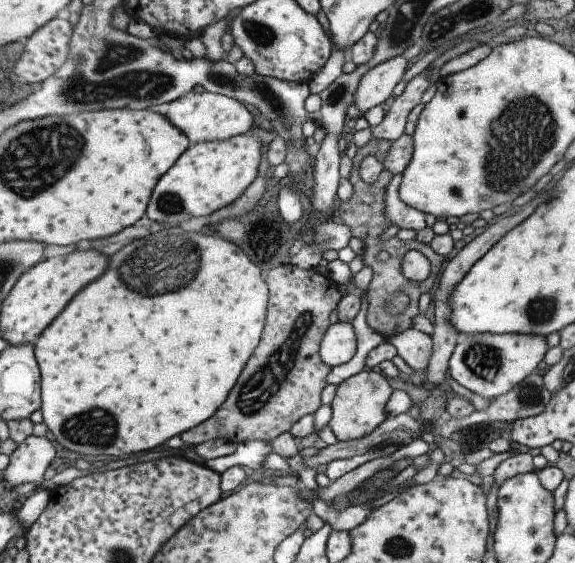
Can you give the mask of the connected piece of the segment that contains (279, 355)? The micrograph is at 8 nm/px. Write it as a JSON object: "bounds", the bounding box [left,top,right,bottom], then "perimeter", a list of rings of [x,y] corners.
{"bounds":[180,263,341,446],"perimeter":[[[291,263],[271,268],[262,277],[267,285],[267,304],[259,342],[223,404],[207,420],[180,434],[185,445],[193,446],[215,438],[236,444],[246,440],[270,443],[280,434],[287,433],[291,424],[302,416],[313,414],[321,406],[320,394],[327,384],[326,378],[331,368],[319,358],[319,343],[330,325],[329,314],[336,309],[341,298],[338,288],[315,269],[301,270]]]}

